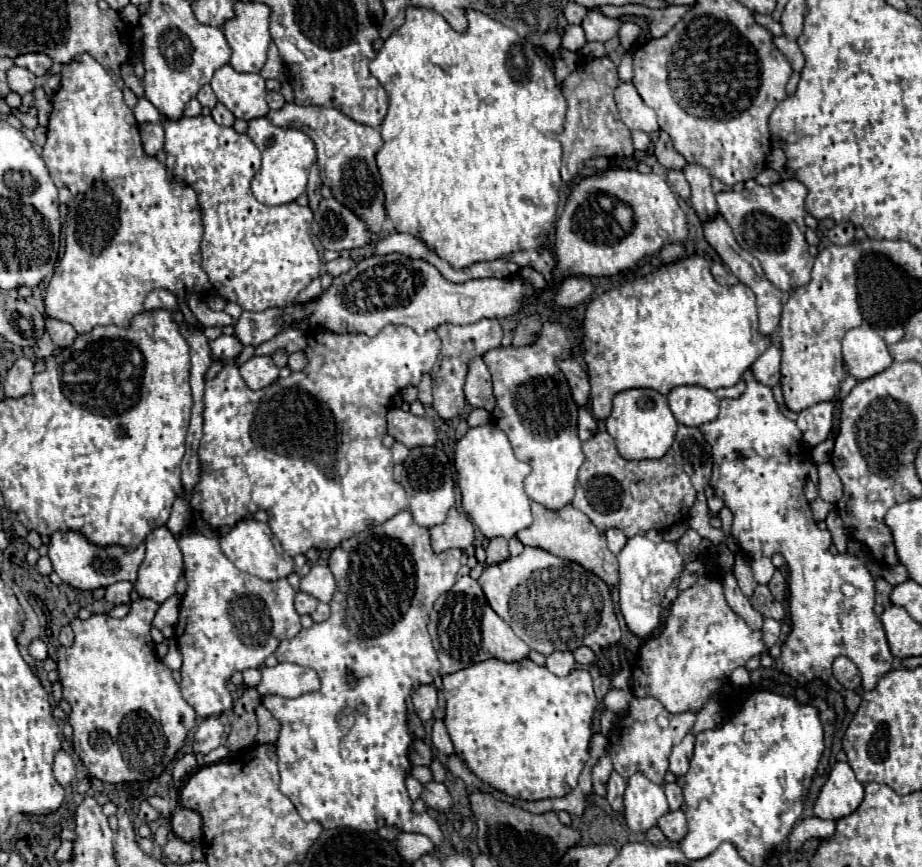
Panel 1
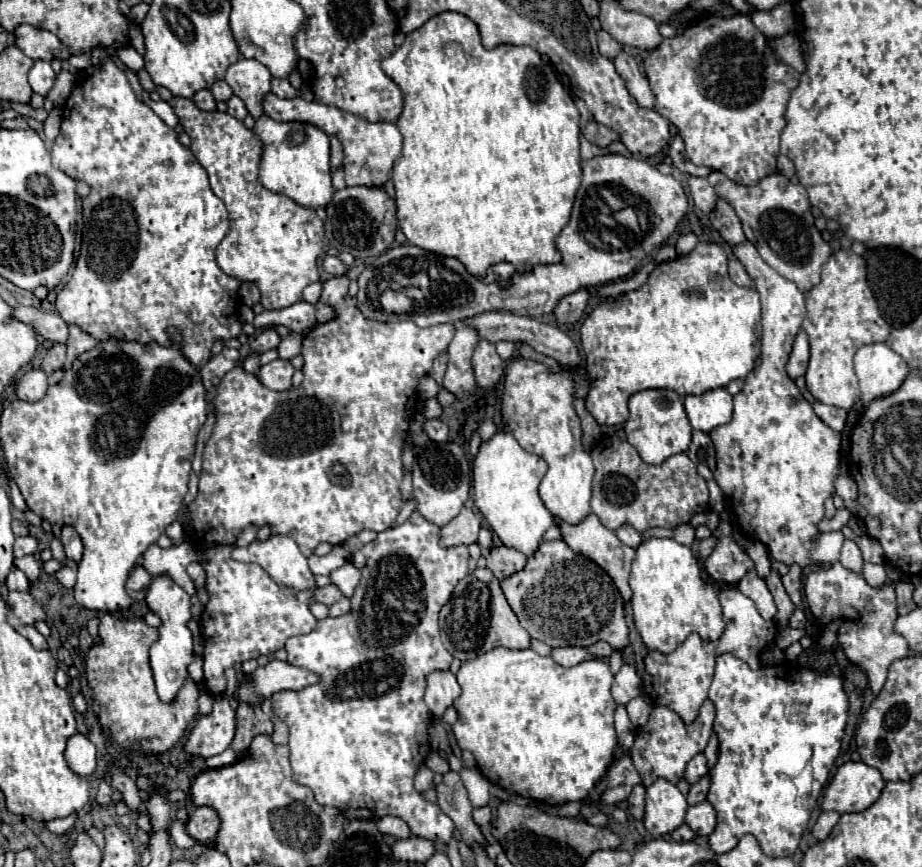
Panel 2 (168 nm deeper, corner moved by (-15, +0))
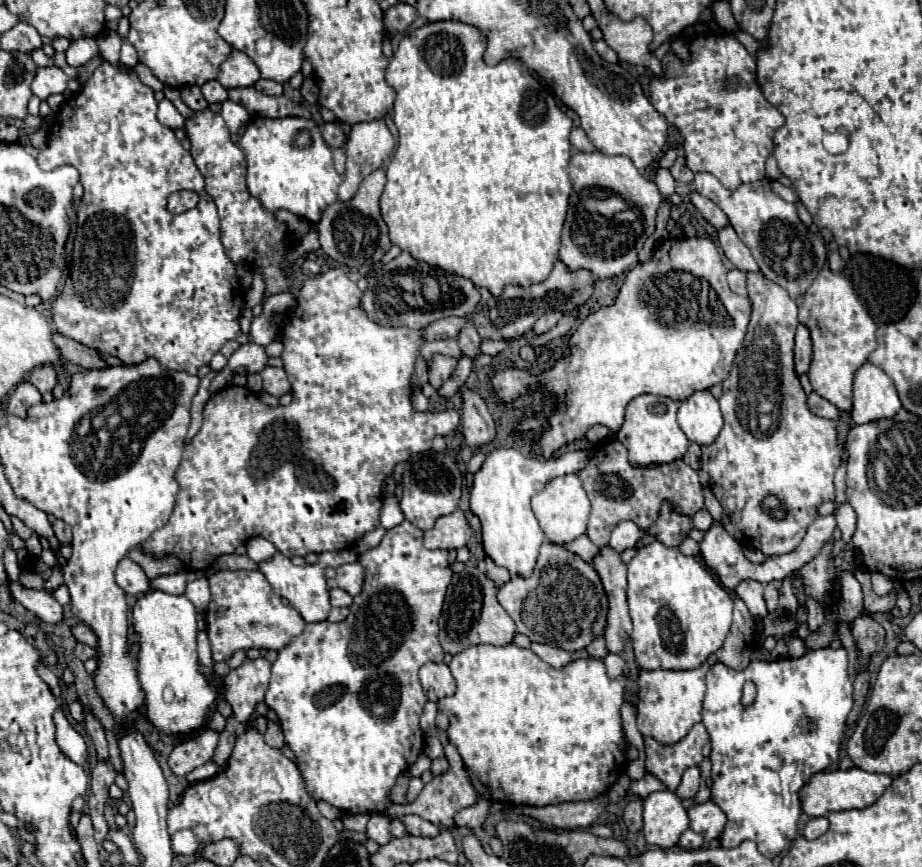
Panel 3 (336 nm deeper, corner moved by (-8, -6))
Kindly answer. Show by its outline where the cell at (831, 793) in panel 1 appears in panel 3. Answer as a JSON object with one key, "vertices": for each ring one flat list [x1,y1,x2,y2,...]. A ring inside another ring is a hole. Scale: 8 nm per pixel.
{"vertices":[[852,767,848,771,822,771,810,777,810,781,800,789,800,807,808,817,822,817,832,811,844,811,844,809,862,809,872,805,884,789,894,781,890,775,882,773,866,773,858,767]]}

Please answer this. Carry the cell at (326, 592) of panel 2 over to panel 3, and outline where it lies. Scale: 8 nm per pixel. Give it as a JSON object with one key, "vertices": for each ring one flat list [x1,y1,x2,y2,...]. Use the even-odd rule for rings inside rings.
{"vertices":[[332,589,330,591,330,601,332,601,332,607,350,607,352,605,352,595,348,595,344,589]]}

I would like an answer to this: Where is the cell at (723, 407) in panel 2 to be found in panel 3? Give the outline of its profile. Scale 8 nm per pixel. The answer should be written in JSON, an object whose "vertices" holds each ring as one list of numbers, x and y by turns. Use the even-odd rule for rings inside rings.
{"vertices":[[696,391,678,407,678,425,686,437,698,445,716,441,722,429,722,415,718,401,710,391]]}

